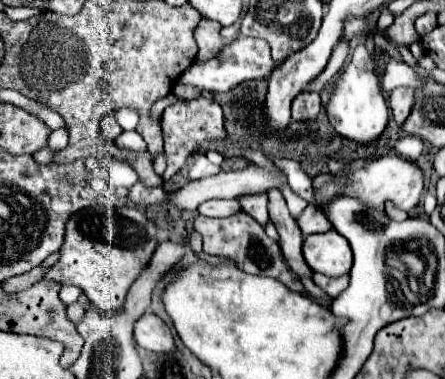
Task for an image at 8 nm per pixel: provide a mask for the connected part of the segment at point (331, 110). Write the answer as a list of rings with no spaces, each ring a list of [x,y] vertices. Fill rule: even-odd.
[[[358,44],[358,48],[352,52],[350,62],[344,66],[342,74],[338,76],[334,84],[334,90],[326,104],[326,114],[332,128],[344,138],[366,144],[376,140],[388,124],[388,108],[386,108],[386,100],[380,86],[380,74],[376,70],[378,66],[374,56],[366,50],[364,44]]]

